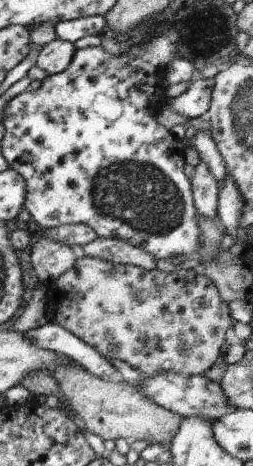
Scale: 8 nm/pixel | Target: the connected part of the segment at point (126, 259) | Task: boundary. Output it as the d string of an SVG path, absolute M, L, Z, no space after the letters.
M96 238L83 246L85 255L104 258L112 263L132 264L145 270L153 270L158 261L141 247L133 246L118 238Z

